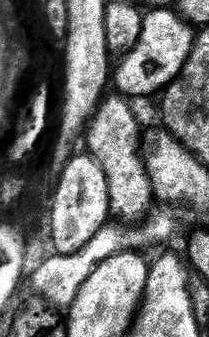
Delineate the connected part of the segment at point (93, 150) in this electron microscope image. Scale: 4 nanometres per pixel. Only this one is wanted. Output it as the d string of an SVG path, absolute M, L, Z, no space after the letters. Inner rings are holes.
M108 96L96 109L95 116L91 118L89 128L86 130L86 133L88 132L86 152L101 163L109 179L112 214L147 215L152 212L151 201L156 200L156 195L151 182L149 165L145 160L145 145L143 149L143 141L139 138L139 121L131 110L132 102L122 96L114 96Z

